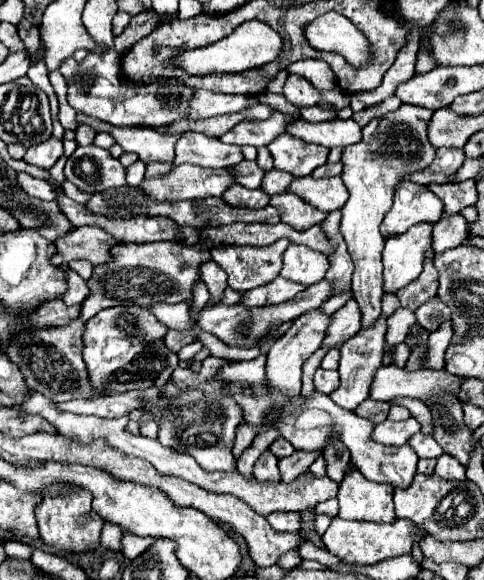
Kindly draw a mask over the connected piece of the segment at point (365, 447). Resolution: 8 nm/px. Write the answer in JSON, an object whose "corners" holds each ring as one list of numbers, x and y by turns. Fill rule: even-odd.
{"corners":[[314,392,314,396,310,398,298,396,296,400,292,400,292,404,284,408,284,420,278,420,272,426,276,426,296,450,322,450,324,446,332,444,332,438,340,438,352,452,354,466,372,482,392,484,394,488,408,488,412,484,412,476,416,474,418,456,416,452,412,452,412,448,376,444,370,438,370,432,374,428,370,420,364,420,354,412,336,406,330,396,324,396,320,392]]}

